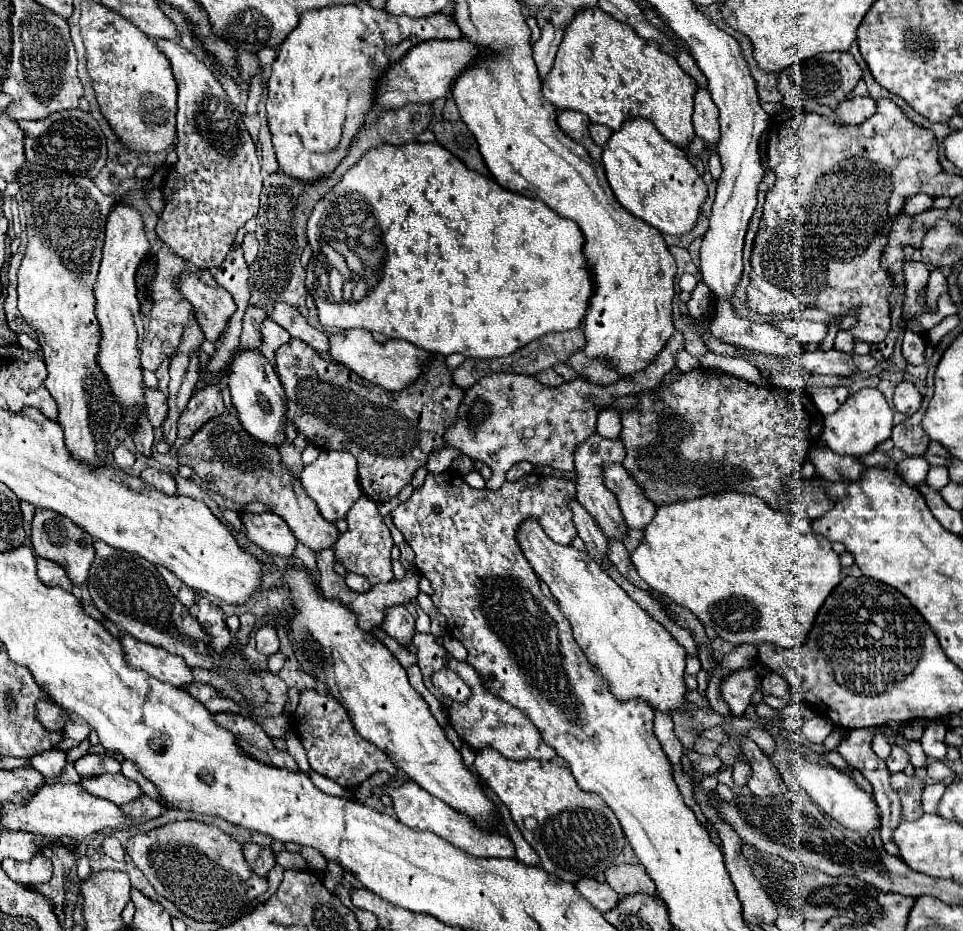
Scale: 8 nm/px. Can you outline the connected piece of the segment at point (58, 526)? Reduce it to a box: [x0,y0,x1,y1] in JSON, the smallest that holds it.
[31,510,95,586]

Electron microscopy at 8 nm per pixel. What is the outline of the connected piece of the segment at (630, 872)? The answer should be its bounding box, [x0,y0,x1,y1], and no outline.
[605,864,655,896]

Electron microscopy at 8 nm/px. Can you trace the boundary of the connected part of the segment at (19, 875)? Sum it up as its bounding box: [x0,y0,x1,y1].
[1,854,53,886]

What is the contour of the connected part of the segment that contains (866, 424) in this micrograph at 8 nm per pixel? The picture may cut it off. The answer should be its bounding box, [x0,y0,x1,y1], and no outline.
[821,388,893,458]

